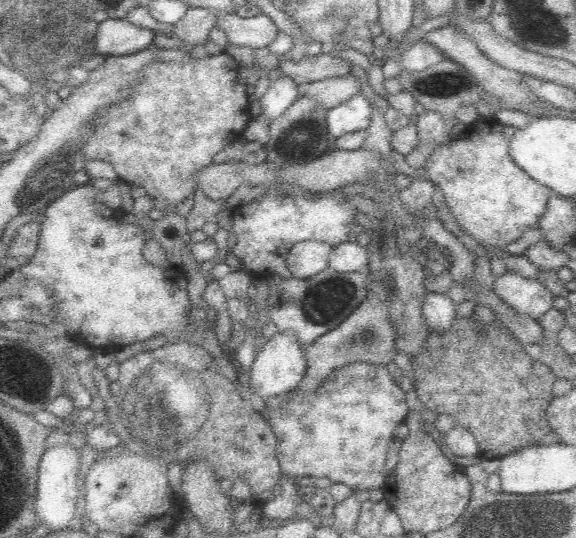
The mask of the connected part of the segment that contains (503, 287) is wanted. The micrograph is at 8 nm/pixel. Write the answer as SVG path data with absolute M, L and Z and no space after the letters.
M516 270L507 271L496 278L494 293L506 305L511 306L518 314L530 318L540 318L546 310L552 308L553 293L538 280L521 276Z

